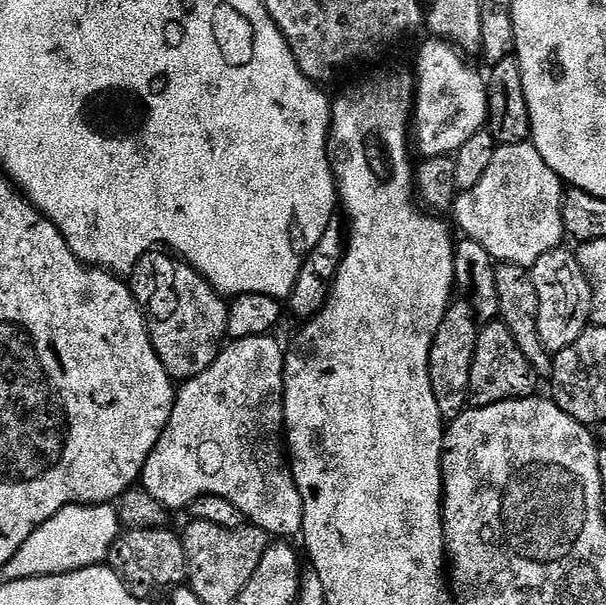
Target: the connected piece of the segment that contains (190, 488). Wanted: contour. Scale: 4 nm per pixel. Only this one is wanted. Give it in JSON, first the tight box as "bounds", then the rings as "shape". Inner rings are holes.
{"bounds":[141,334,303,540],"shape":[[[262,334],[261,336],[253,336],[252,338],[237,338],[228,341],[223,349],[219,351],[217,360],[213,365],[195,378],[186,379],[178,387],[175,396],[175,407],[169,416],[169,424],[165,428],[165,432],[161,432],[161,440],[157,440],[153,452],[149,452],[149,460],[145,460],[145,468],[141,475],[143,489],[147,490],[149,496],[153,496],[153,500],[160,502],[169,512],[175,512],[175,510],[186,511],[198,498],[221,496],[225,500],[233,500],[233,504],[237,504],[237,508],[241,508],[241,512],[245,512],[247,519],[254,523],[254,525],[267,531],[268,535],[278,536],[283,540],[294,539],[294,534],[296,537],[303,528],[303,497],[299,491],[299,485],[295,483],[295,475],[291,473],[289,451],[285,445],[283,385],[286,379],[287,354],[285,353],[285,349],[283,350],[282,344],[275,339],[275,336]]]}

